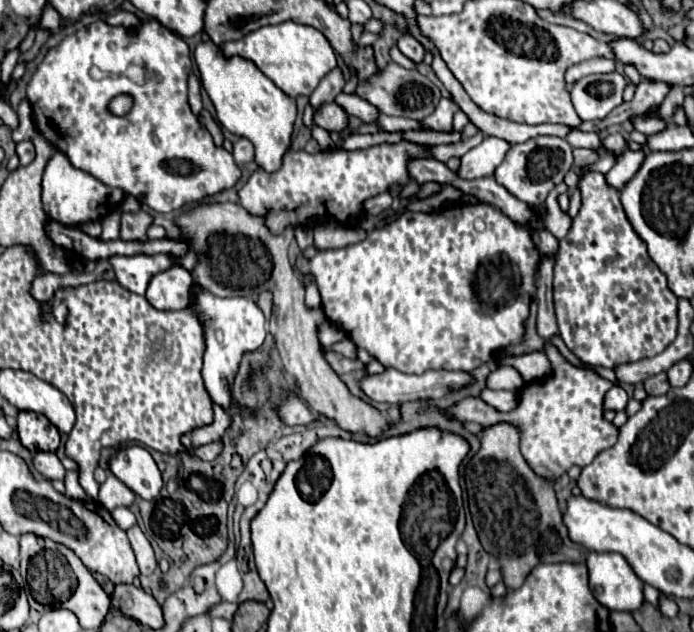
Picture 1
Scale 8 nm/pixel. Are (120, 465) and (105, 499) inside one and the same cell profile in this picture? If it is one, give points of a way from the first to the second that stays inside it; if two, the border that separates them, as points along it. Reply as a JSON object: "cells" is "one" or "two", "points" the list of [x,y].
{"cells":"two","points":[[108,472],[112,472],[128,489],[131,489],[137,495],[137,499]]}

